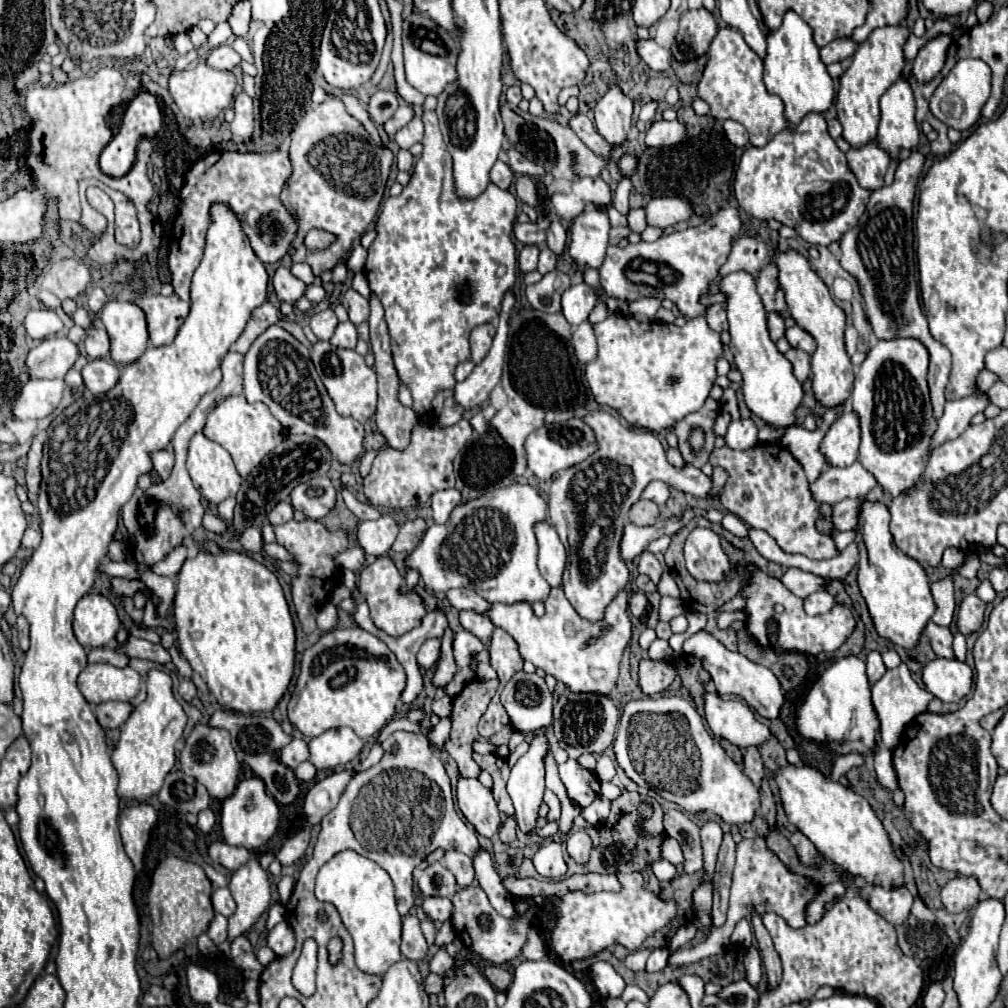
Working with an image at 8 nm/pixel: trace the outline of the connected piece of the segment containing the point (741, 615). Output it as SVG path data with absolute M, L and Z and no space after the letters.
M743 610L723 612L723 614L719 614L719 618L717 618L717 626L719 626L721 630L727 630L733 620L745 620L745 612L743 612Z

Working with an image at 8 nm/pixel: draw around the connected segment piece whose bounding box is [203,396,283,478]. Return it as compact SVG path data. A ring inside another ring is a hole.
M231 396L221 402L213 412L209 412L203 434L207 434L207 438L221 444L231 454L239 476L245 478L281 442L283 426L265 404L249 404L243 396Z

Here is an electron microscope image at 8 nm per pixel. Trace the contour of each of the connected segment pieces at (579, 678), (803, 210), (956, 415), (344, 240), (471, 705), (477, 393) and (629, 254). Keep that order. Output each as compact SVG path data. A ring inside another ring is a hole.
M553 588L547 598L547 610L537 618L527 602L493 604L487 612L491 622L503 628L517 642L525 660L543 668L547 674L561 680L573 692L601 692L611 694L615 690L619 660L631 640L631 620L627 614L627 592L621 590L607 604L605 616L599 622L587 622L575 614L575 608L567 602L561 588ZM589 640L597 640L589 644Z
M807 114L795 130L781 130L763 148L755 148L755 146L747 148L735 172L733 192L737 196L739 206L751 216L759 220L775 218L781 224L795 228L803 240L815 246L829 246L831 242L839 242L843 234L857 224L873 194L873 190L863 190L855 174L851 174L851 168L847 166L847 158L837 148L835 140L829 136L825 118L821 114Z
M971 394L967 398L961 400L951 400L945 404L945 412L937 422L937 432L931 440L929 450L933 450L935 446L941 446L947 440L957 438L959 434L965 432L965 428L971 424L971 418L977 412L983 412L983 408L987 406L985 398L979 398L977 394Z
M329 96L293 128L289 158L293 174L281 190L281 202L299 222L295 242L291 242L291 260L293 264L307 262L313 274L321 276L323 272L333 270L335 264L351 252L353 240L361 238L375 220L393 164L393 152L387 146L371 142L371 134L363 130L363 124L357 118L347 114L343 102ZM317 224L331 226L331 232L335 232L339 240L327 250L307 252L303 248L303 236L309 228L317 228Z
M471 680L471 682L467 682L465 688L453 698L453 714L451 714L451 724L453 724L453 728L451 728L449 740L445 742L445 750L447 750L447 752L451 754L451 758L457 762L459 772L461 772L461 776L465 776L465 778L477 778L477 776L479 776L479 770L481 770L481 768L479 768L479 766L475 764L475 760L471 758L471 754L473 754L471 744L473 744L475 740L485 740L485 738L477 732L477 724L479 724L483 712L487 710L487 704L491 702L491 698L493 698L497 686L499 686L499 680L487 680L487 682L485 682L485 680Z
M507 290L501 302L501 312L499 312L499 326L497 334L493 338L491 350L487 356L473 368L473 372L459 384L455 384L455 400L465 408L477 408L483 404L489 396L489 392L495 388L495 384L501 380L501 368L503 368L503 358L507 350L507 332L509 332L509 314L515 306L515 294Z
M723 208L715 216L711 216L701 226L689 228L681 234L665 234L655 242L639 242L629 244L627 248L609 246L605 262L599 270L601 286L607 294L627 300L635 296L653 296L653 298L669 298L677 304L681 314L695 318L705 316L707 306L699 302L699 298L707 292L709 282L717 276L719 268L725 264L733 240L739 234L741 220L735 208Z

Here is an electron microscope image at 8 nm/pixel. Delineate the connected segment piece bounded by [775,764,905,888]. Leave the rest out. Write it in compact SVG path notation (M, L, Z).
M787 766L779 770L775 782L779 784L785 814L815 848L833 864L841 866L865 882L885 888L905 886L903 860L899 858L881 818L873 812L869 802L839 782L827 780L821 772L809 766Z

